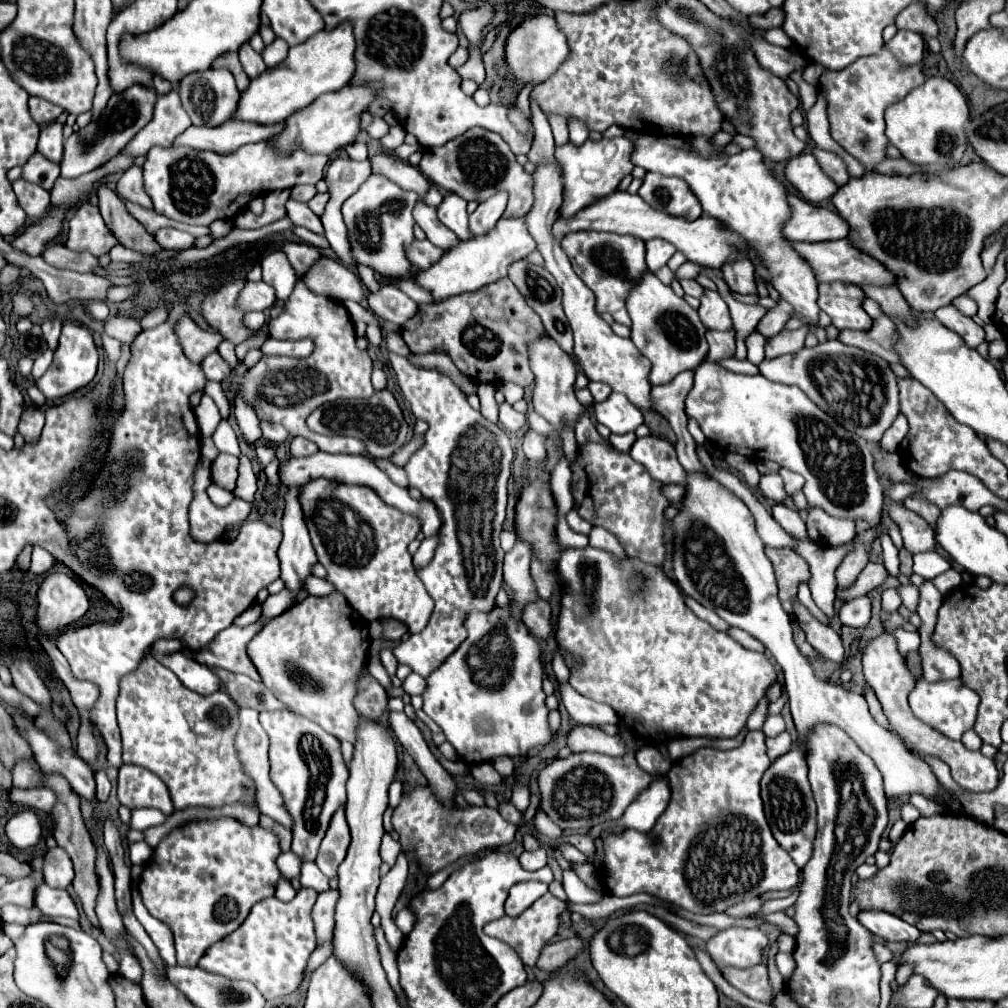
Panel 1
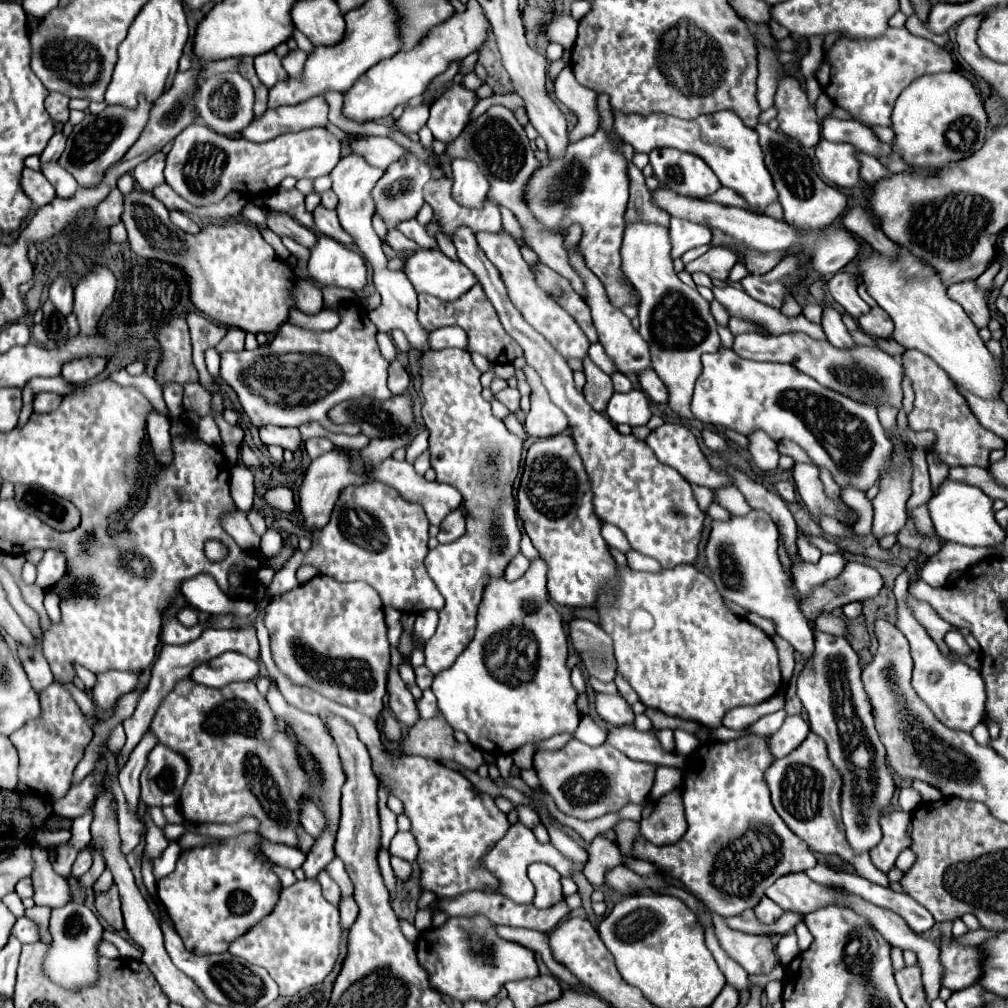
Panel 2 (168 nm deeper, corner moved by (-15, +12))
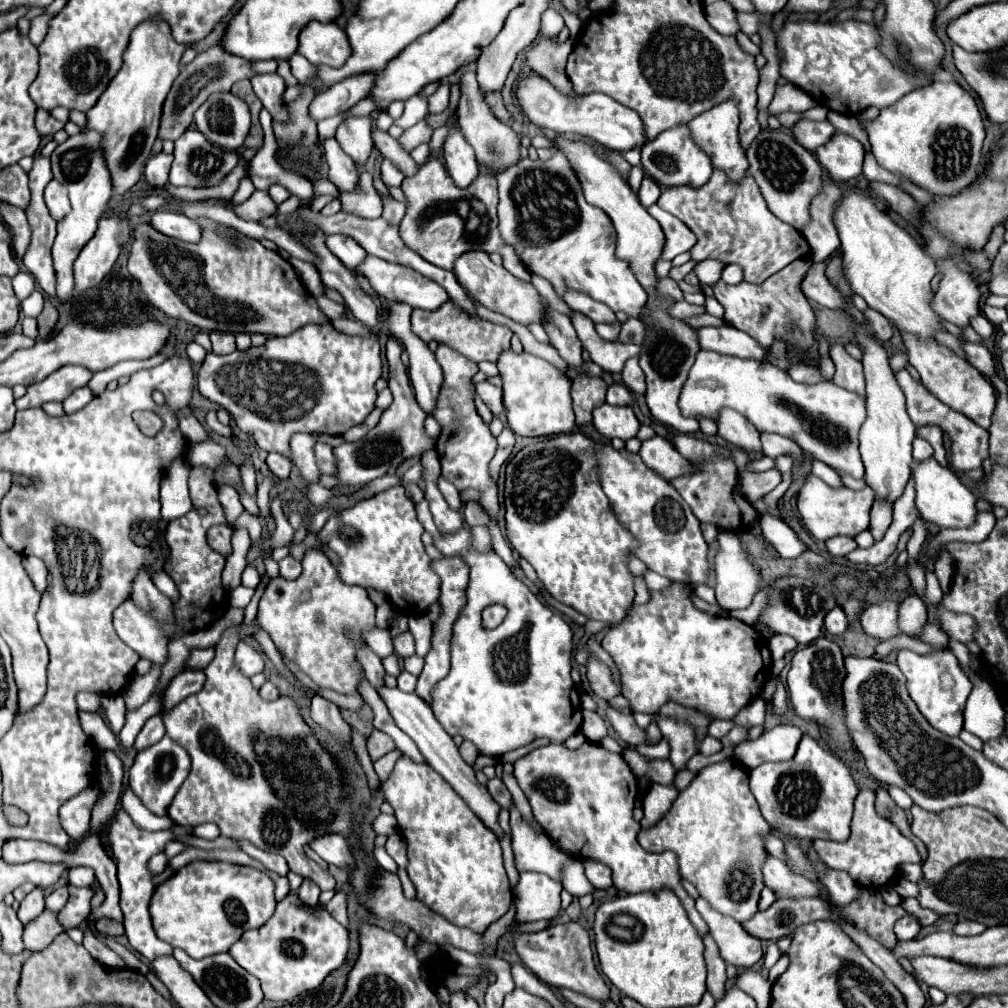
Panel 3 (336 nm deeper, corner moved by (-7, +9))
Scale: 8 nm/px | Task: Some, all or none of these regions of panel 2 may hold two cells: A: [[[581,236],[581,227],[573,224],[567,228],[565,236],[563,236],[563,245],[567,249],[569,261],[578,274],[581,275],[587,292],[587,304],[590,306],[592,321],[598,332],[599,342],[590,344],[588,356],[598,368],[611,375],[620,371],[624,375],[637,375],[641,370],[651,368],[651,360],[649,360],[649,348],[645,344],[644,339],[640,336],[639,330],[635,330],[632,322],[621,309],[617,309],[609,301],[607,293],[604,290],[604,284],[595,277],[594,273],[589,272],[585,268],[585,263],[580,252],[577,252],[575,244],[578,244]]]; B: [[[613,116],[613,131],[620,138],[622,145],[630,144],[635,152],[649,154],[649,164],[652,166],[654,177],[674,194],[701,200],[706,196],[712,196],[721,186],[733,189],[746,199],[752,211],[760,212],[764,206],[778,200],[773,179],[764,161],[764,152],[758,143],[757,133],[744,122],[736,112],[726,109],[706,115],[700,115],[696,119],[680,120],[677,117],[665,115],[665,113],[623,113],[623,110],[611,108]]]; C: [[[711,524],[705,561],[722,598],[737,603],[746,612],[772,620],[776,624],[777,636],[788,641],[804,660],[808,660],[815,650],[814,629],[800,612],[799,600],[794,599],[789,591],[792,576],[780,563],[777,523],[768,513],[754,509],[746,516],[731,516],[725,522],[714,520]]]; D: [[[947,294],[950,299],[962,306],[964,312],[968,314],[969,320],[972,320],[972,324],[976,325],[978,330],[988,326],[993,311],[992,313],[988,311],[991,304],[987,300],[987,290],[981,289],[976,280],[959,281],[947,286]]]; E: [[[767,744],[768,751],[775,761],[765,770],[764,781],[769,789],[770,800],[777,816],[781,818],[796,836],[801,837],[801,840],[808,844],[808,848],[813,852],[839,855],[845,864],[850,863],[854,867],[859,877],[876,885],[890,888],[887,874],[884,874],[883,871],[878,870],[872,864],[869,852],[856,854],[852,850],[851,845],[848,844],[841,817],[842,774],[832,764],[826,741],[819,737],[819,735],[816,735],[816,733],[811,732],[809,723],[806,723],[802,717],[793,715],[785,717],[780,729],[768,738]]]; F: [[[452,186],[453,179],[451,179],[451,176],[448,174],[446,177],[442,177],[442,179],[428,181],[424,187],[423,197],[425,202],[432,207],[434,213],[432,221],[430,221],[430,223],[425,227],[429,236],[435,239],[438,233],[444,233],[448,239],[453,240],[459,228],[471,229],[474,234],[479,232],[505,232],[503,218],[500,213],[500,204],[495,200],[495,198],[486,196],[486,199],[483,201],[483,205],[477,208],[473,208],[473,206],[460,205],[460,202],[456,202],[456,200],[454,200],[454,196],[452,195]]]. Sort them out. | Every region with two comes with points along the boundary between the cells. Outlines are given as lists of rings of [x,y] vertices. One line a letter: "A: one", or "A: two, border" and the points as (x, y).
A: two, border (600, 342), (608, 356), (617, 370)
B: two, border (649, 154), (655, 147), (663, 146), (671, 146), (692, 152), (706, 163), (721, 185)
C: one
D: one
E: two, border (811, 732), (787, 755), (775, 760)
F: one

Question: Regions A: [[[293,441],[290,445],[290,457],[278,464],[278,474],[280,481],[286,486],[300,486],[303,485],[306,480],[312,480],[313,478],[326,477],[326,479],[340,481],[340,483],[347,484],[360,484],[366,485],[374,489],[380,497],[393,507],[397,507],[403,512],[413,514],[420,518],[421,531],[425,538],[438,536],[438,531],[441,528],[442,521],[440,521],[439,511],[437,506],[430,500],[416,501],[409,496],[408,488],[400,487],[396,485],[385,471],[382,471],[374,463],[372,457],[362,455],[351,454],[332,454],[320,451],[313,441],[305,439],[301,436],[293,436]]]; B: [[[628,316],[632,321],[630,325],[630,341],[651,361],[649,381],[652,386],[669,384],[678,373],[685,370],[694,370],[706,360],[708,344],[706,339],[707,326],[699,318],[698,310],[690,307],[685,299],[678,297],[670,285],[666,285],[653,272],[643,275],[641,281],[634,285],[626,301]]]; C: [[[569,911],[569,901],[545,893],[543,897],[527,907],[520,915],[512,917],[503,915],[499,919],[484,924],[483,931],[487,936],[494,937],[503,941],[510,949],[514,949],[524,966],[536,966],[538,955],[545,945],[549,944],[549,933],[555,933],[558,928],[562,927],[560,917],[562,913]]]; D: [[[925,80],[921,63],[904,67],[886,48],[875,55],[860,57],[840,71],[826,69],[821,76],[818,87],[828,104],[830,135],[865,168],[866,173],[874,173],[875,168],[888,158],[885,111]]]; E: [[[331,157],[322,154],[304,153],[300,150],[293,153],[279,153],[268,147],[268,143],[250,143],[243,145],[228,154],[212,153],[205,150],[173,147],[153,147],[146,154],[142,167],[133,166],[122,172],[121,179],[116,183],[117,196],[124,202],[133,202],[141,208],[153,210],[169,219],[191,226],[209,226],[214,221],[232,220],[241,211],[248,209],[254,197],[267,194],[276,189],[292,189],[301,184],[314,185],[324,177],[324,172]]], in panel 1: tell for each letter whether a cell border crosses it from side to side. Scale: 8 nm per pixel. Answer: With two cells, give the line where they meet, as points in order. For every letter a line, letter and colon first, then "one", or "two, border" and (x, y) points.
A: two, border (319, 451), (317, 450), (307, 455), (291, 456)
B: one
C: one
D: one
E: two, border (142, 167), (143, 188), (150, 198), (152, 207)

